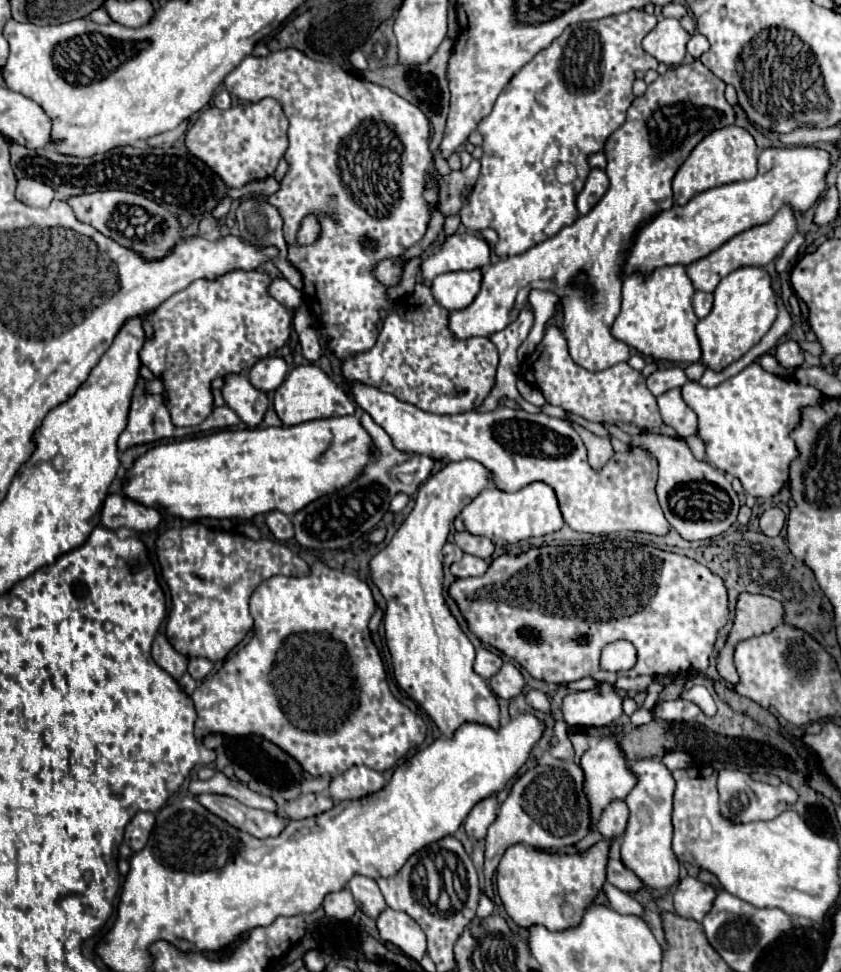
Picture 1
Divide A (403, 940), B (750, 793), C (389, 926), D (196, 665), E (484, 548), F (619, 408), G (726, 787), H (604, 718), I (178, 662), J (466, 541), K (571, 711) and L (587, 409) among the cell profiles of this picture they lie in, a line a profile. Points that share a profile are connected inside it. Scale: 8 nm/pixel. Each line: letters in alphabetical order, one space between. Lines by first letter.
A C
B G
D
E J
F L
H K
I

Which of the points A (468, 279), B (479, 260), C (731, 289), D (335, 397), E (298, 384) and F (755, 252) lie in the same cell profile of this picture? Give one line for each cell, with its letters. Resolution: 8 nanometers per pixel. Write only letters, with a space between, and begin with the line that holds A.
A
B
C
D E
F

